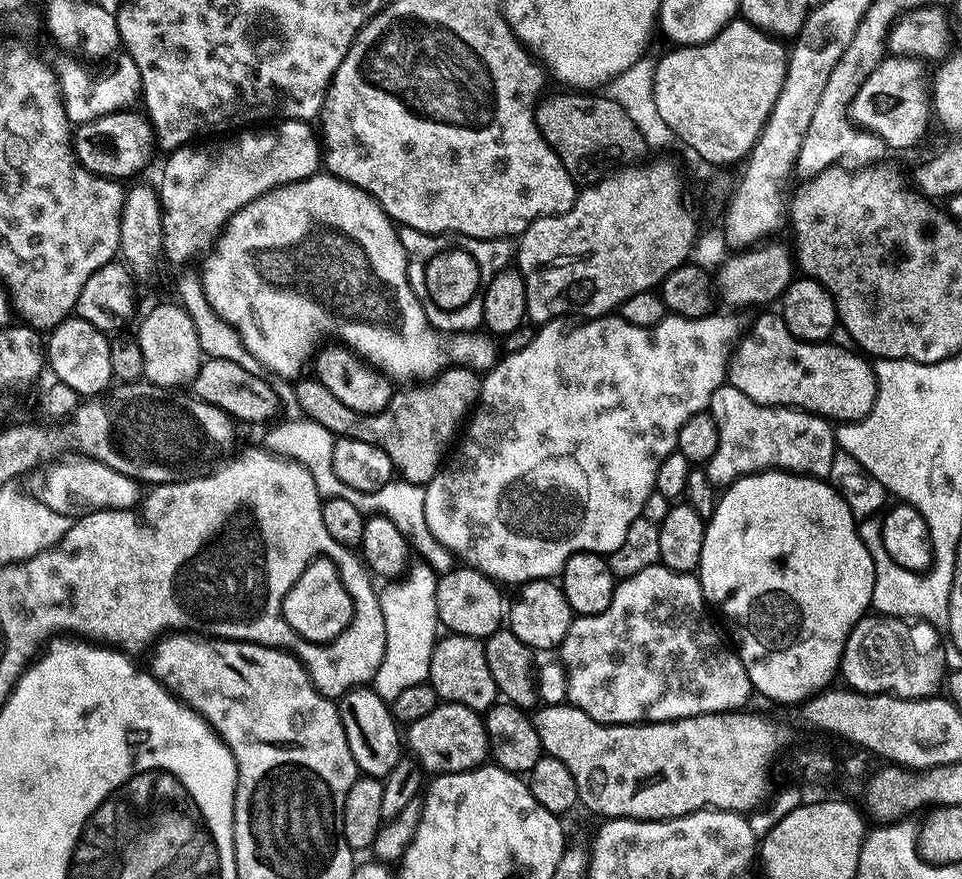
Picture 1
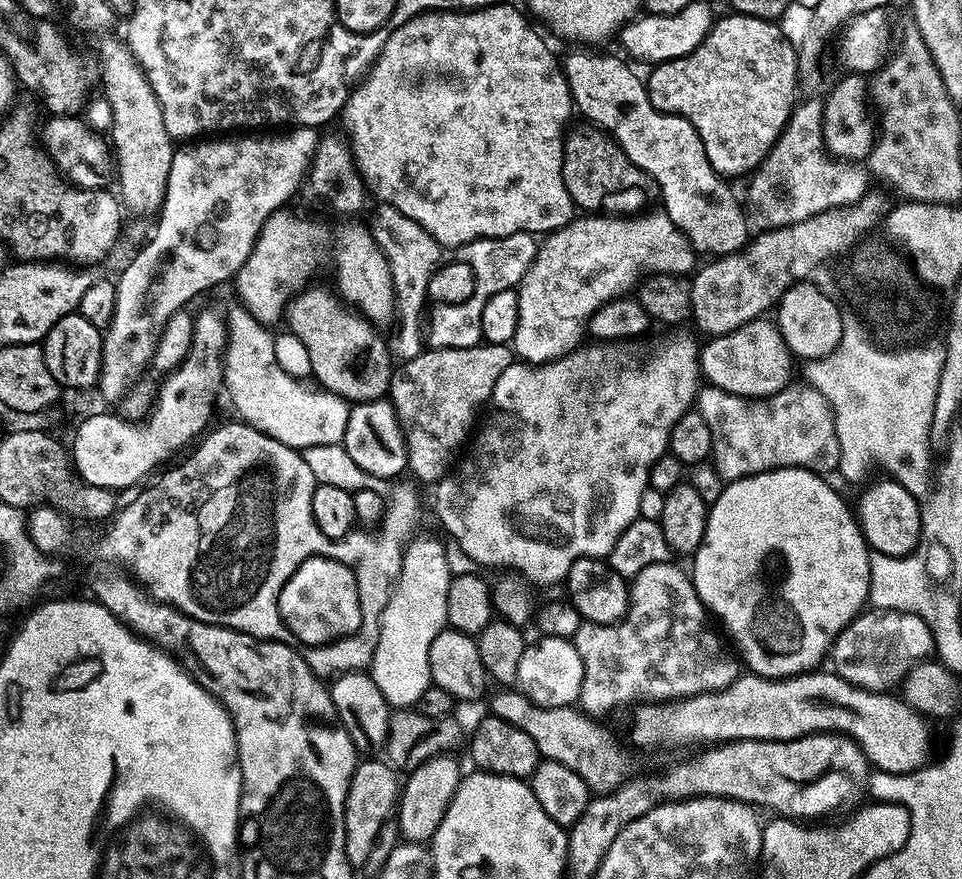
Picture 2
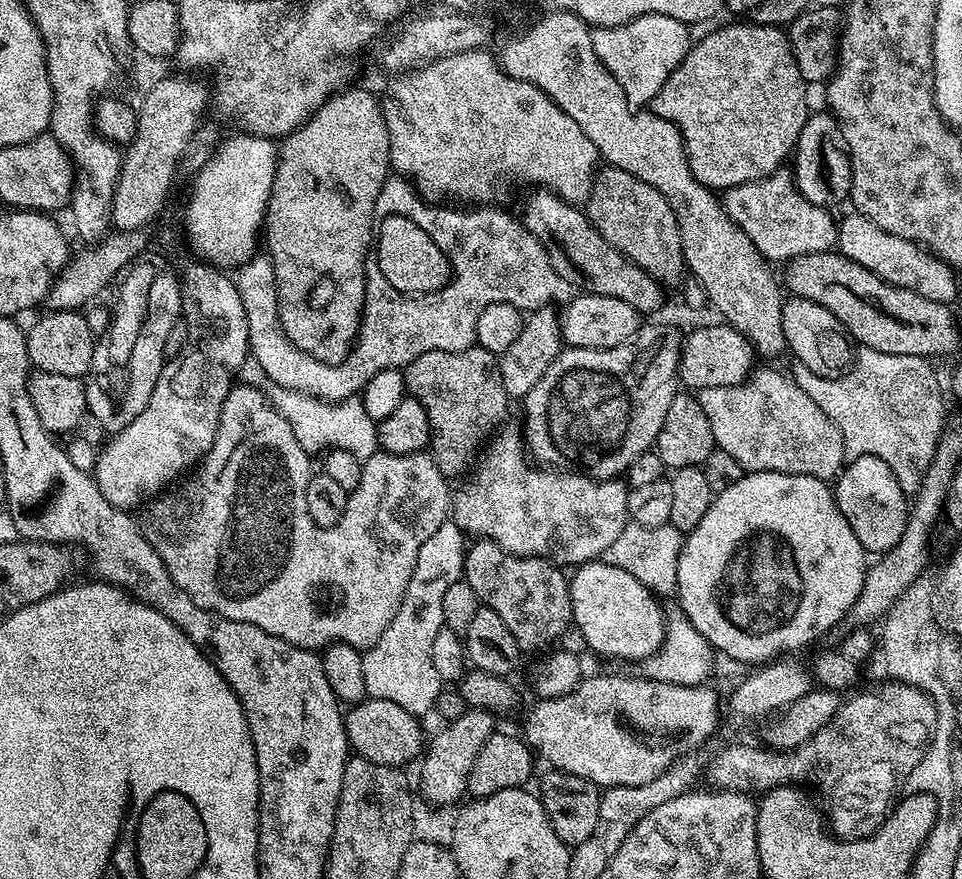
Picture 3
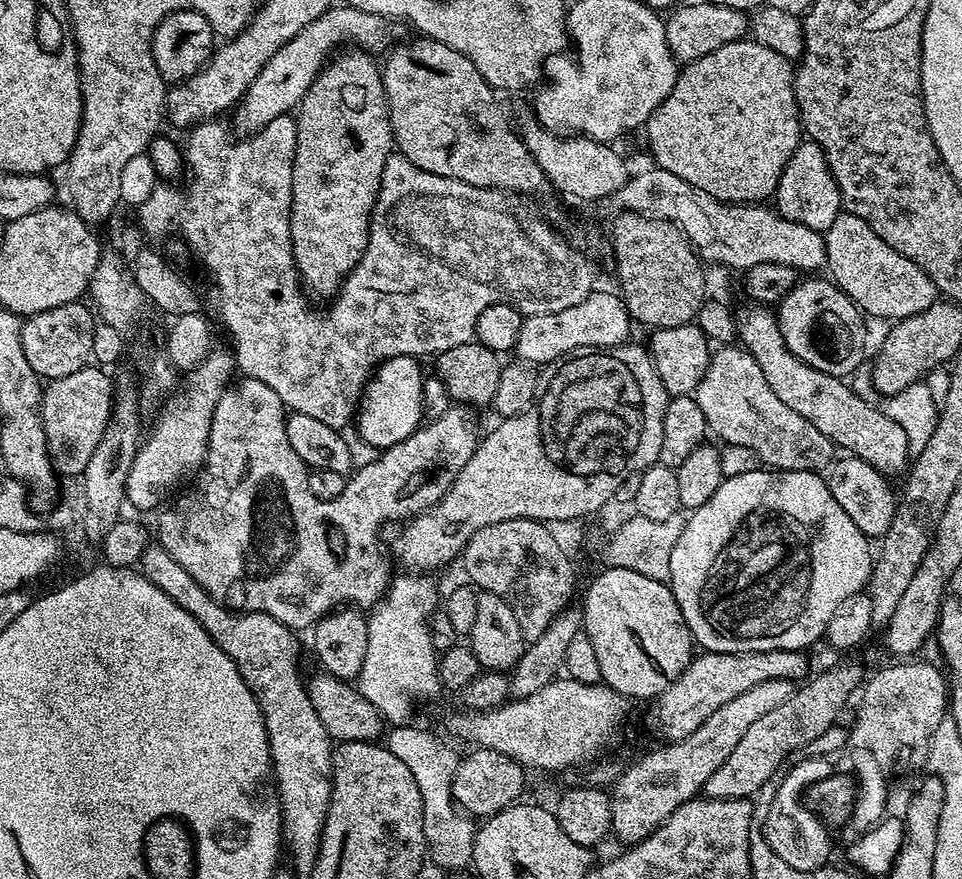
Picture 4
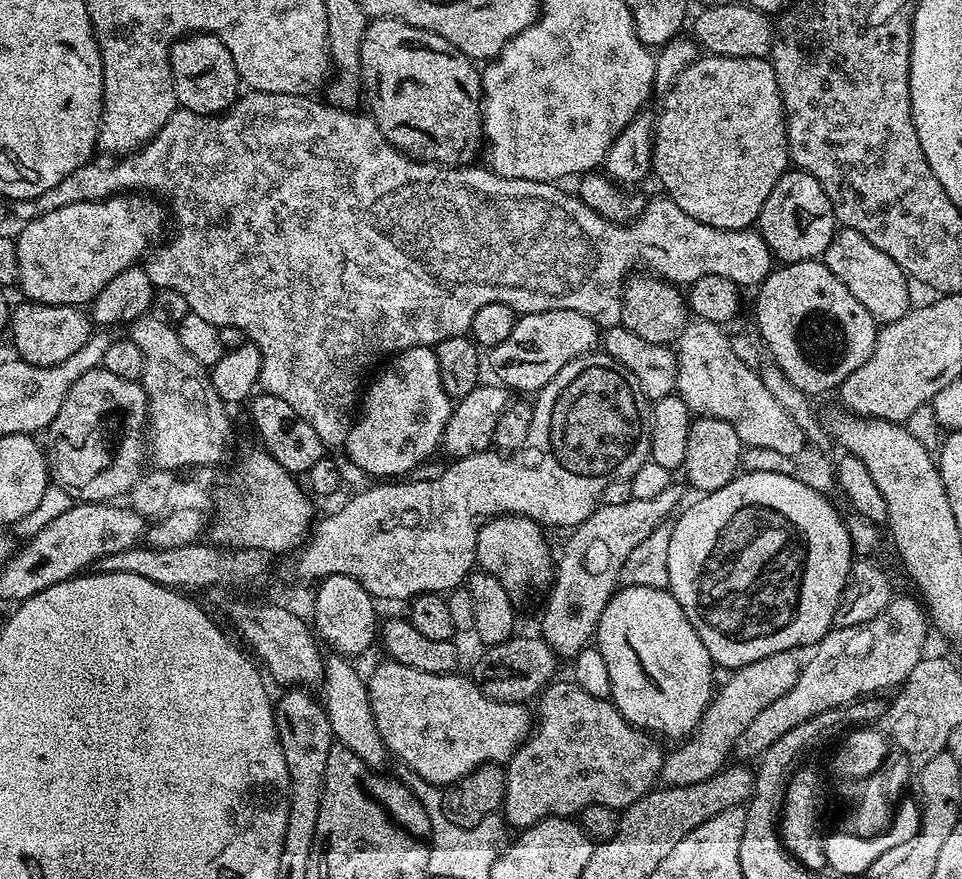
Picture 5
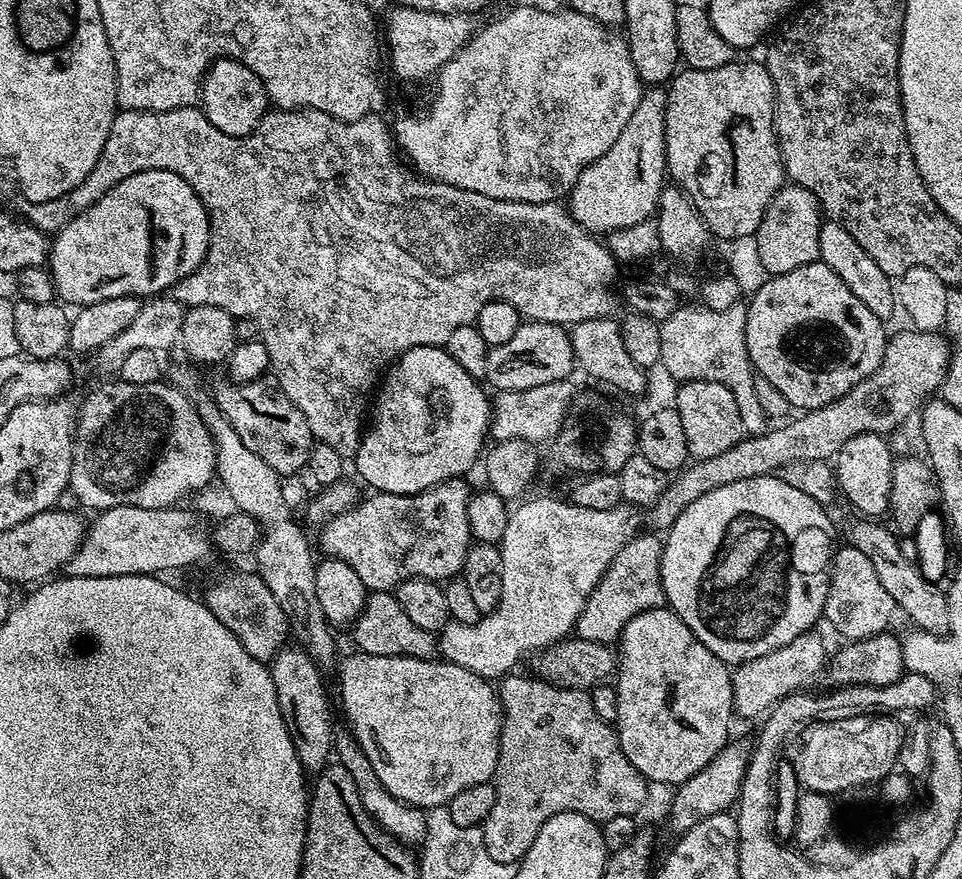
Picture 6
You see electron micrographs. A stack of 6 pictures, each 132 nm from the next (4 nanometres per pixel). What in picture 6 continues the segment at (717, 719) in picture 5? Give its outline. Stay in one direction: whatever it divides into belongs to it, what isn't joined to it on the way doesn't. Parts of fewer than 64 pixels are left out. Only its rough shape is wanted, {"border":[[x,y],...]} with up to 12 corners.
{"border":[[819,631],[735,665],[732,710],[763,717],[826,667]]}

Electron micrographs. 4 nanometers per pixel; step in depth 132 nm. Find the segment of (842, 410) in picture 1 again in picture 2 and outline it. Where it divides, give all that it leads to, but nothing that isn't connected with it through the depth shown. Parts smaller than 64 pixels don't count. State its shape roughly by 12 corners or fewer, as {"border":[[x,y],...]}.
{"border":[[771,319],[700,348],[713,388],[763,398],[793,379],[794,357]]}

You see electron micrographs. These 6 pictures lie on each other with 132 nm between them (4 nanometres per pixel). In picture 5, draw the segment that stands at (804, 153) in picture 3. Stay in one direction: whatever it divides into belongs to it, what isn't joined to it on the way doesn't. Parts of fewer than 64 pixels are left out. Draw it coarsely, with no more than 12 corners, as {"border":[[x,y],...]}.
{"border":[[818,178],[774,182],[758,231],[777,261],[823,257],[838,225]]}

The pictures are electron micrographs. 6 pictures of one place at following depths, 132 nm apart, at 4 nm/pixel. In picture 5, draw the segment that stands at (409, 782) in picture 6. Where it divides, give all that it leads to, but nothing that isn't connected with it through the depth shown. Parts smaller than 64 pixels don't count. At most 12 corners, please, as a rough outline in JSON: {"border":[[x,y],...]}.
{"border":[[383,662],[378,734],[428,784],[507,762],[534,727],[467,675]]}

